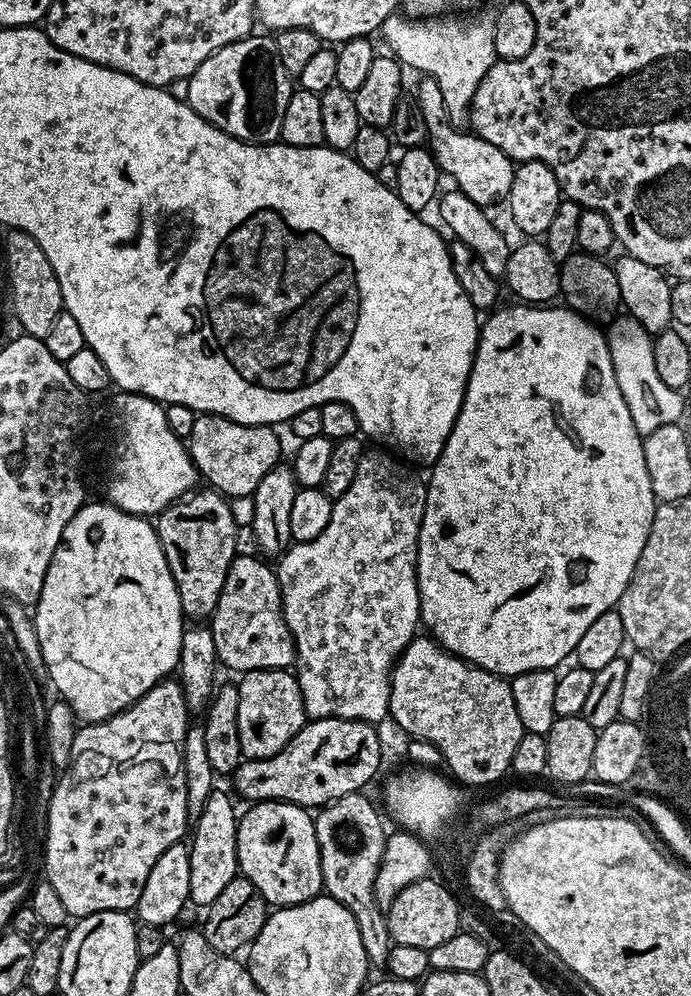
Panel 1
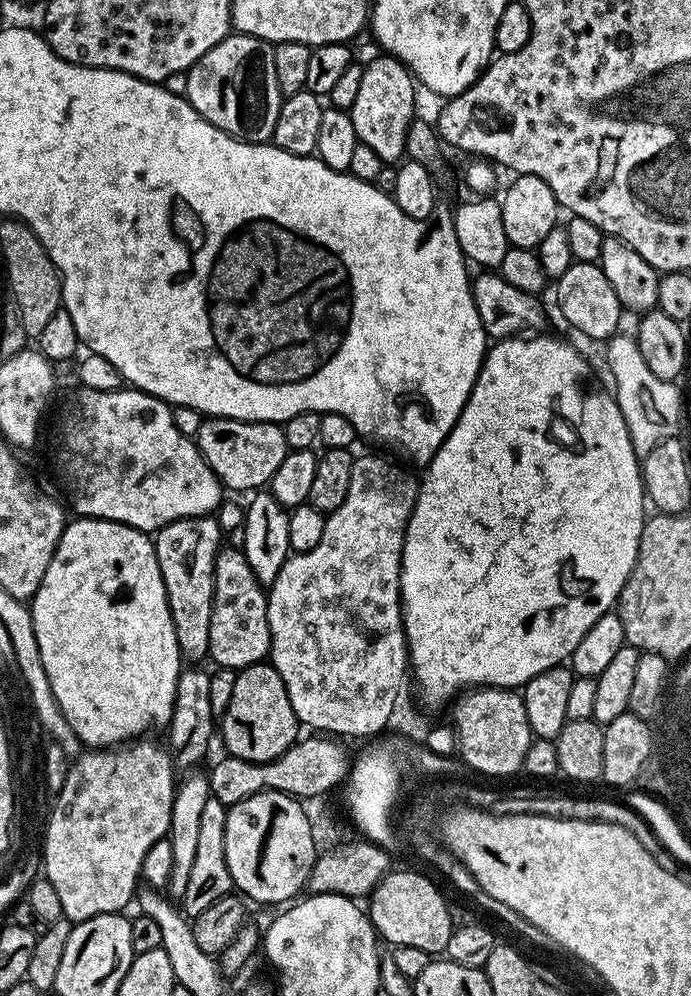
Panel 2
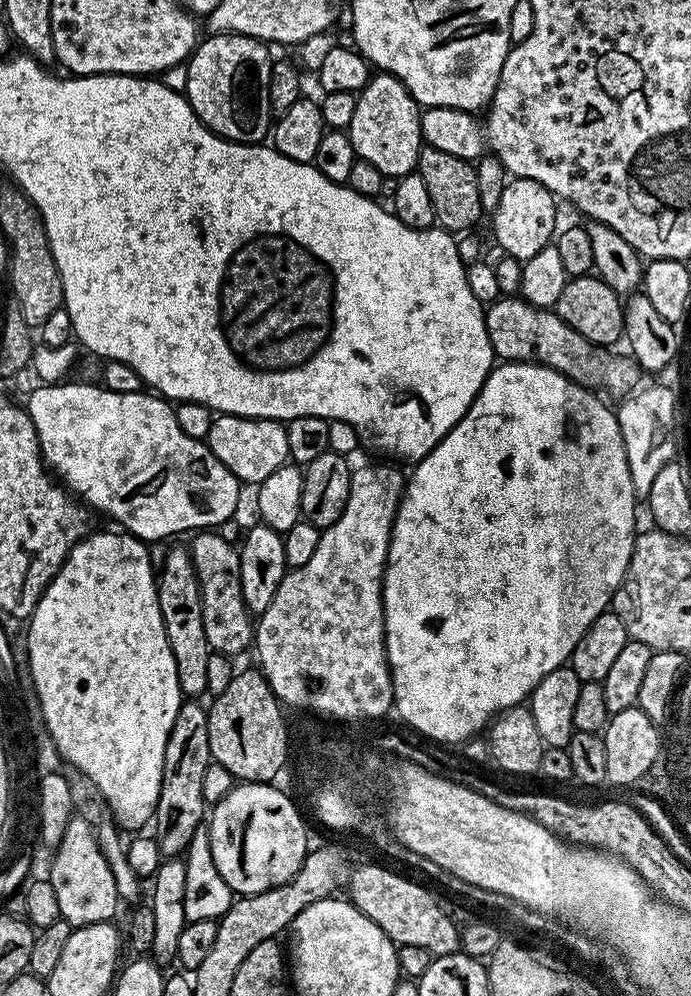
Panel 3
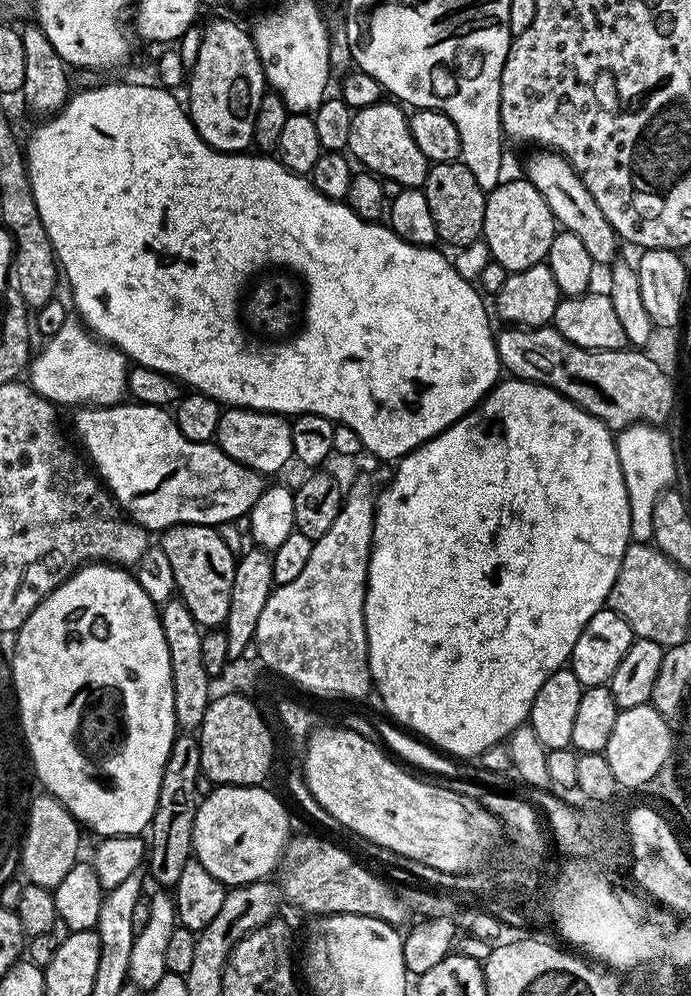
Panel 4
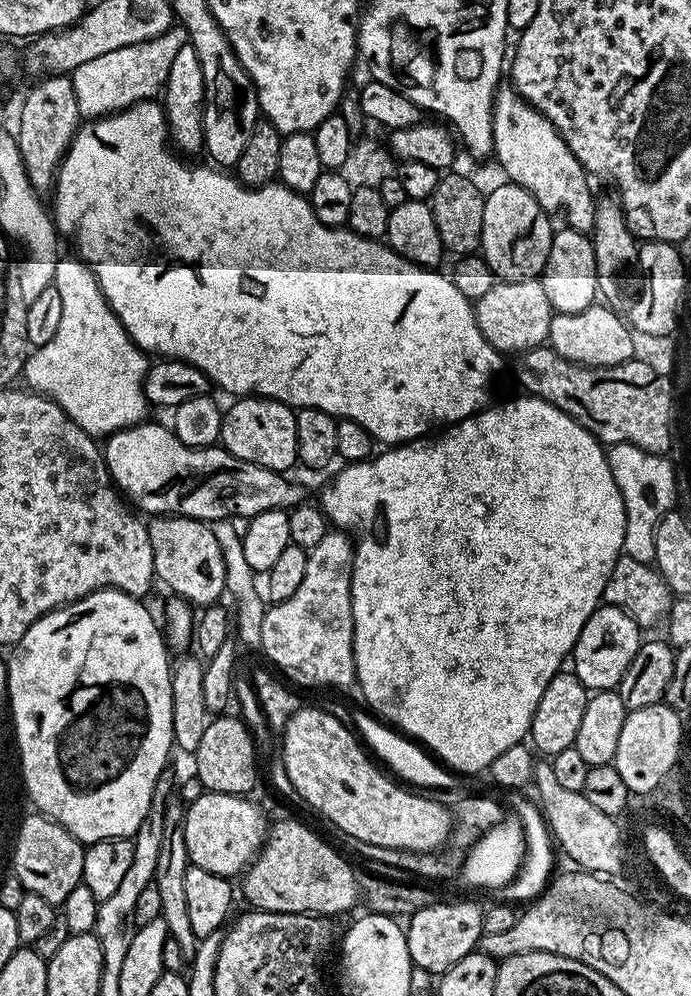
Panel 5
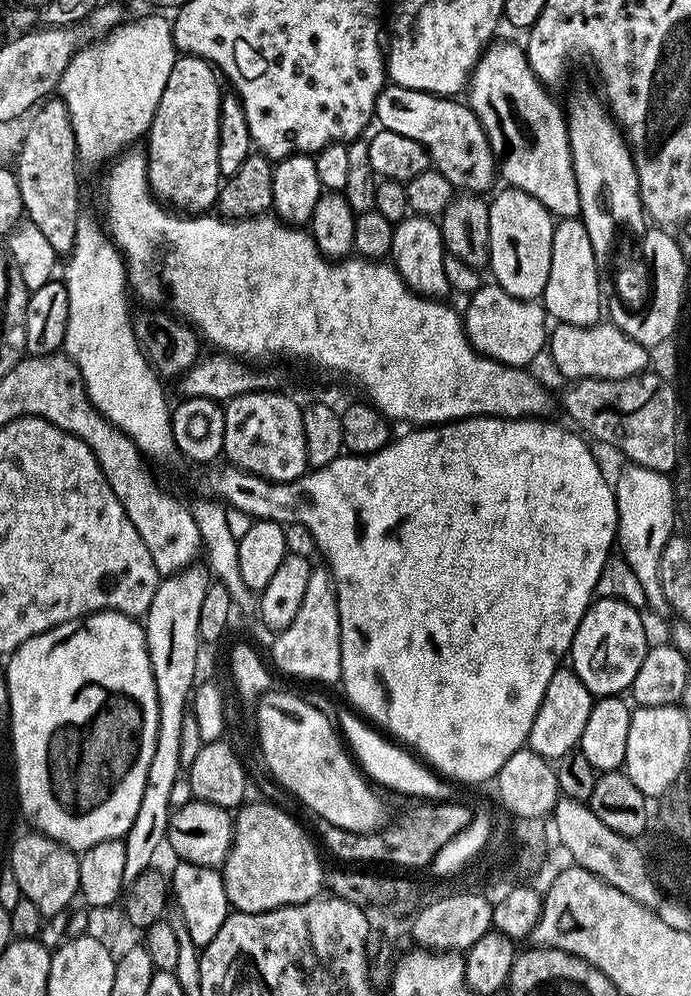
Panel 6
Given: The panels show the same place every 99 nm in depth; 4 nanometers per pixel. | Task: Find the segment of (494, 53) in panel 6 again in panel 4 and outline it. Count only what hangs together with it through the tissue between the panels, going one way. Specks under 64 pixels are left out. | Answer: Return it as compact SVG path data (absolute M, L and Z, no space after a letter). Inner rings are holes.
M536 150L533 153L528 160L526 178L536 187L538 194L542 194L542 198L546 198L546 206L550 206L557 225L563 231L573 232L578 234L578 238L582 238L593 265L611 265L618 256L616 253L618 237L616 231L610 226L610 222L606 222L602 210L598 210L598 202L594 202L590 190L586 190L586 186L582 182L582 178L578 178L572 165L559 152Z

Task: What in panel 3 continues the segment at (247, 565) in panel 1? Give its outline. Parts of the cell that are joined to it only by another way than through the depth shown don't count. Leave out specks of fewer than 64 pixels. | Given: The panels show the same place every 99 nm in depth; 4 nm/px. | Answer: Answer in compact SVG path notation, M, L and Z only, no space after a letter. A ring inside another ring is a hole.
M200 530L191 537L190 551L202 594L202 626L213 653L236 658L254 644L254 617L242 598L240 554L236 544L226 542L212 530Z

